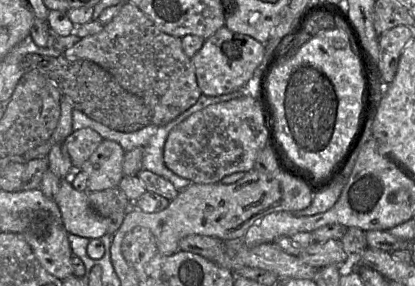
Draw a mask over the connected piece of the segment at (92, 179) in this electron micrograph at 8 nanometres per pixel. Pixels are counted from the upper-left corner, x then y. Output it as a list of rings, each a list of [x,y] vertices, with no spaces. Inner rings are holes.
[[[103,139],[95,152],[83,163],[80,170],[88,177],[88,191],[102,191],[118,187],[123,174],[125,151],[113,141]]]

